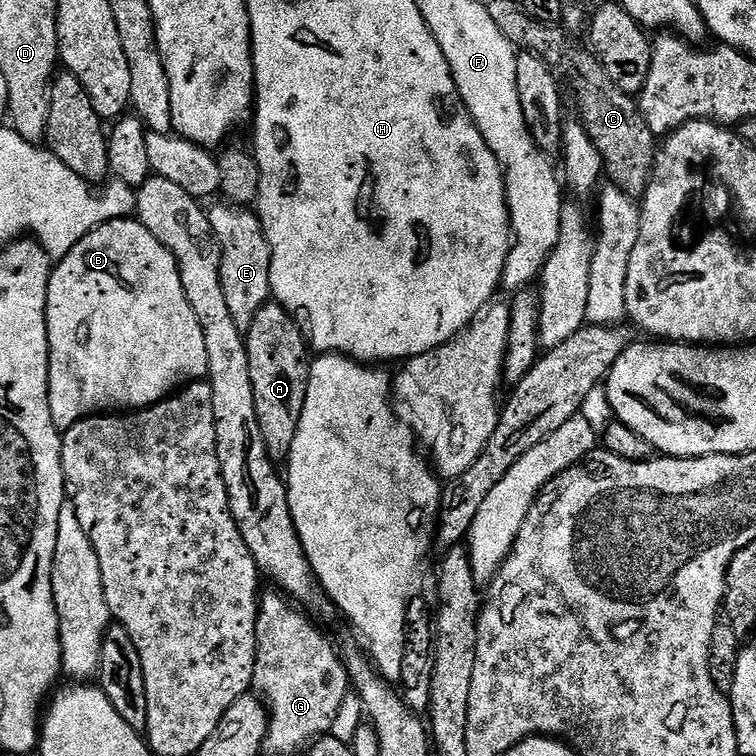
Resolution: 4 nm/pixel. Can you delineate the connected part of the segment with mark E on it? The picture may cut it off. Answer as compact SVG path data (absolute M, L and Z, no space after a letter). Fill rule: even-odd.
M219 203L213 208L209 207L207 213L212 233L220 243L222 290L226 293L226 303L234 322L242 330L247 330L250 322L254 322L254 314L258 314L258 310L262 310L262 306L269 303L272 296L270 286L272 251L259 215L251 207Z

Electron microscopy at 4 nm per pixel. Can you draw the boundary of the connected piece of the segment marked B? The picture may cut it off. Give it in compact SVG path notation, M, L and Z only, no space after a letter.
M125 218L117 220L109 220L105 224L93 229L92 232L85 234L80 242L66 256L59 261L52 269L52 277L48 283L48 305L46 306L46 322L48 323L48 397L50 398L50 418L54 422L54 426L58 429L69 428L74 426L80 420L85 420L87 416L93 414L112 414L117 410L139 410L142 408L149 408L152 404L156 404L159 400L165 399L177 390L193 383L200 382L207 377L208 374L208 359L206 358L206 338L202 338L202 326L198 326L198 318L194 315L194 310L190 307L190 302L186 299L186 290L182 288L182 278L180 268L177 266L177 260L167 250L158 238L151 234L150 230L146 230L140 222L134 218Z

